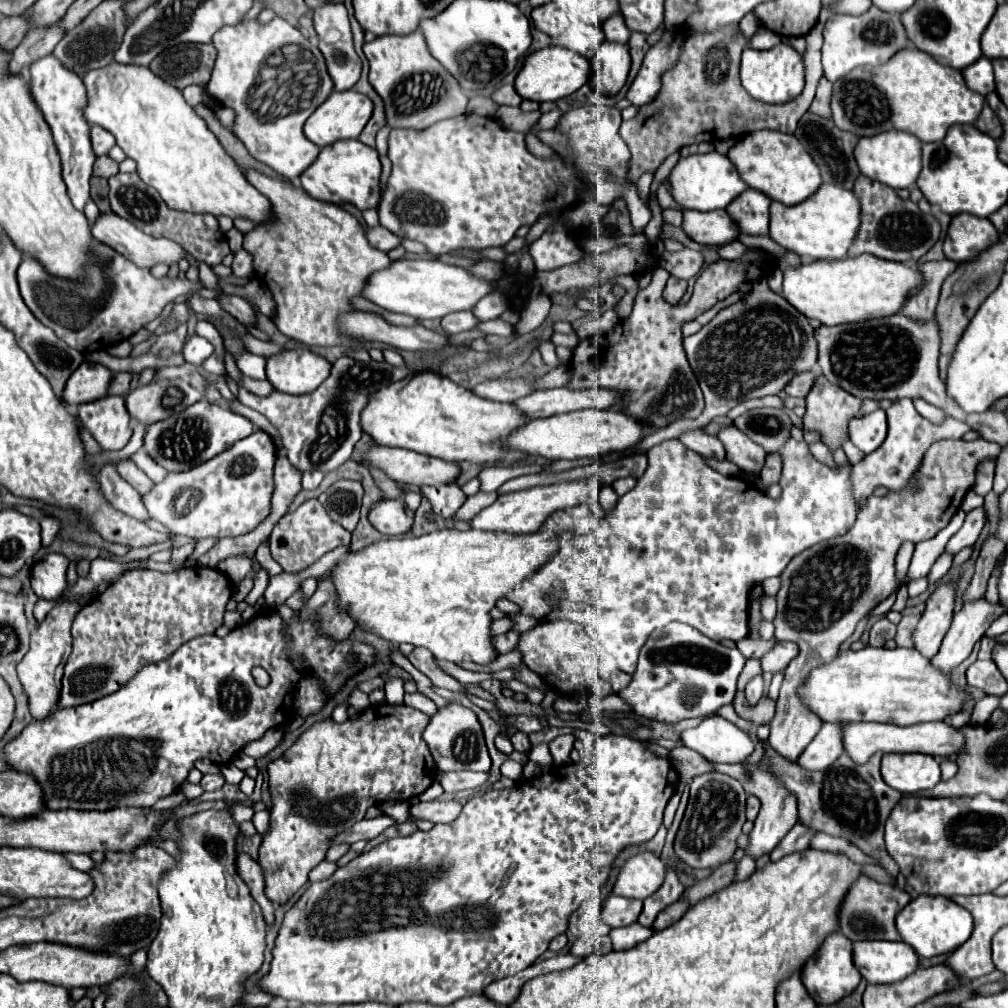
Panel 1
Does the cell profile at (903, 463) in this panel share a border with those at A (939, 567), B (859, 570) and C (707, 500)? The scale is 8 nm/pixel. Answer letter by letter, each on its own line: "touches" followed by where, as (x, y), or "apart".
A: apart
B: touches (921, 464)
C: touches (852, 484)

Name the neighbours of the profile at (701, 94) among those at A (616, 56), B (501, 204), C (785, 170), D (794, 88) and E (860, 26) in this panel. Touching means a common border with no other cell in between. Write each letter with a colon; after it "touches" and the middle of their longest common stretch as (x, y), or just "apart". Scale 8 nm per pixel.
A: apart
B: touches (626, 146)
C: touches (767, 130)
D: touches (763, 101)
E: touches (820, 50)

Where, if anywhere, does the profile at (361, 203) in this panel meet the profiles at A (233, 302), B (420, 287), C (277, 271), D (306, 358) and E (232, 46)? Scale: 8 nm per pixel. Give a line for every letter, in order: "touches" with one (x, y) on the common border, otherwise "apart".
A: apart
B: apart
C: touches (315, 197)
D: apart
E: touches (310, 165)

